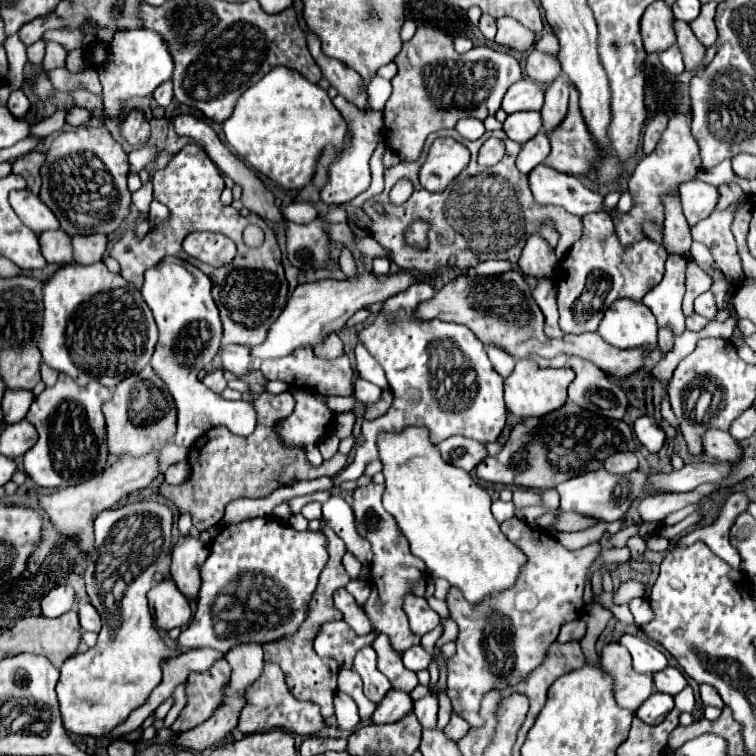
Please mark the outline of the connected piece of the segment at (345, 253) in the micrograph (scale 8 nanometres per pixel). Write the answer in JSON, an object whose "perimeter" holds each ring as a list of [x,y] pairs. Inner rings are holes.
{"perimeter":[[[343,247],[343,249],[341,249],[341,257],[339,257],[339,265],[341,265],[341,269],[343,269],[345,277],[353,277],[353,275],[357,275],[357,267],[355,267],[355,261],[353,261],[353,255],[351,255],[351,251],[349,251],[347,247]]]}

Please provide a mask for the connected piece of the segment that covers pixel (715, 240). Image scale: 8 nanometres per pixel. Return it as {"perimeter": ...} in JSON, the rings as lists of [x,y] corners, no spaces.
{"perimeter":[[[746,194],[737,202],[737,205],[731,205],[725,211],[713,213],[715,219],[703,219],[691,227],[693,241],[699,241],[709,247],[715,263],[719,265],[719,269],[723,271],[723,275],[731,285],[739,285],[743,281],[743,269],[737,255],[735,239],[731,233],[731,221],[733,221],[733,211],[745,203],[748,197]]]}

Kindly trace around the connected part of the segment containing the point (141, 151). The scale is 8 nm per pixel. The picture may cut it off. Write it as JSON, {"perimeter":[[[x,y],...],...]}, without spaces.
{"perimeter":[[[143,145],[135,151],[129,153],[129,165],[131,165],[131,171],[133,173],[139,173],[141,169],[145,169],[155,157],[157,157],[157,147],[155,145]]]}

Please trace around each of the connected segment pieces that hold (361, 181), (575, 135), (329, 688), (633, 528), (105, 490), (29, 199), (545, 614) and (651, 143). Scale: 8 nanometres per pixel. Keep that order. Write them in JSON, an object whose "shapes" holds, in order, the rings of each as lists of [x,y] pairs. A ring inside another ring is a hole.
{"shapes":[[[[337,95],[333,99],[335,107],[343,113],[343,117],[349,123],[349,147],[343,151],[343,155],[339,155],[333,163],[331,169],[327,173],[327,183],[321,189],[321,199],[327,205],[341,205],[341,203],[349,203],[353,201],[359,193],[363,193],[371,179],[369,179],[369,157],[375,149],[375,145],[379,143],[381,135],[383,135],[383,111],[375,111],[375,113],[363,113],[353,104],[349,103],[341,95]]],[[[571,89],[569,113],[559,125],[559,129],[549,133],[549,139],[551,139],[551,155],[543,163],[561,173],[589,175],[593,171],[595,161],[601,159],[601,151],[595,145],[583,121],[577,89]]],[[[321,521],[321,531],[325,533],[327,537],[327,553],[331,555],[321,577],[319,577],[319,587],[311,599],[311,605],[309,605],[309,617],[303,621],[303,625],[299,627],[299,631],[291,637],[285,637],[283,641],[275,641],[275,643],[267,643],[263,645],[263,651],[265,651],[265,661],[275,661],[283,673],[285,673],[285,679],[287,679],[287,687],[291,689],[291,695],[295,695],[295,699],[299,701],[311,701],[311,703],[317,703],[321,707],[321,715],[325,719],[333,717],[333,695],[337,691],[337,673],[339,673],[339,665],[333,661],[333,659],[323,659],[319,657],[315,651],[313,651],[313,639],[315,639],[315,633],[319,631],[319,627],[327,621],[339,621],[343,619],[343,615],[335,609],[333,605],[333,593],[335,589],[339,587],[345,587],[349,583],[349,575],[345,571],[345,567],[341,565],[341,557],[345,555],[345,545],[343,541],[331,531],[331,527],[327,523]]],[[[634,524],[630,526],[623,527],[616,534],[611,535],[605,532],[604,537],[611,542],[612,546],[615,548],[623,548],[626,546],[627,541],[634,535],[638,534],[640,525]]],[[[151,451],[145,457],[121,457],[111,467],[97,473],[89,481],[59,489],[59,491],[49,493],[49,495],[39,495],[39,507],[47,513],[55,531],[65,539],[77,537],[81,553],[85,557],[89,557],[93,551],[93,521],[95,521],[95,517],[101,511],[111,509],[121,497],[125,497],[133,491],[145,489],[159,473],[159,461],[157,459],[159,459],[159,451]]],[[[15,191],[15,193],[11,193],[9,201],[11,201],[11,207],[15,209],[15,213],[19,215],[19,219],[37,235],[43,231],[49,231],[49,229],[59,229],[57,217],[31,191]]],[[[517,517],[503,521],[501,531],[527,555],[519,581],[503,593],[479,601],[479,605],[471,605],[455,587],[449,589],[445,599],[449,617],[459,627],[457,653],[447,661],[447,695],[453,711],[473,727],[481,725],[479,701],[489,689],[505,689],[519,683],[519,637],[523,637],[523,657],[527,657],[531,665],[539,665],[547,647],[557,639],[559,627],[577,619],[583,609],[587,569],[601,553],[598,542],[570,551],[549,531],[533,529]]],[[[657,113],[647,121],[645,135],[643,135],[643,151],[645,151],[645,155],[649,155],[655,149],[655,145],[659,141],[661,133],[665,131],[665,127],[667,127],[667,115],[665,113]]]]}

